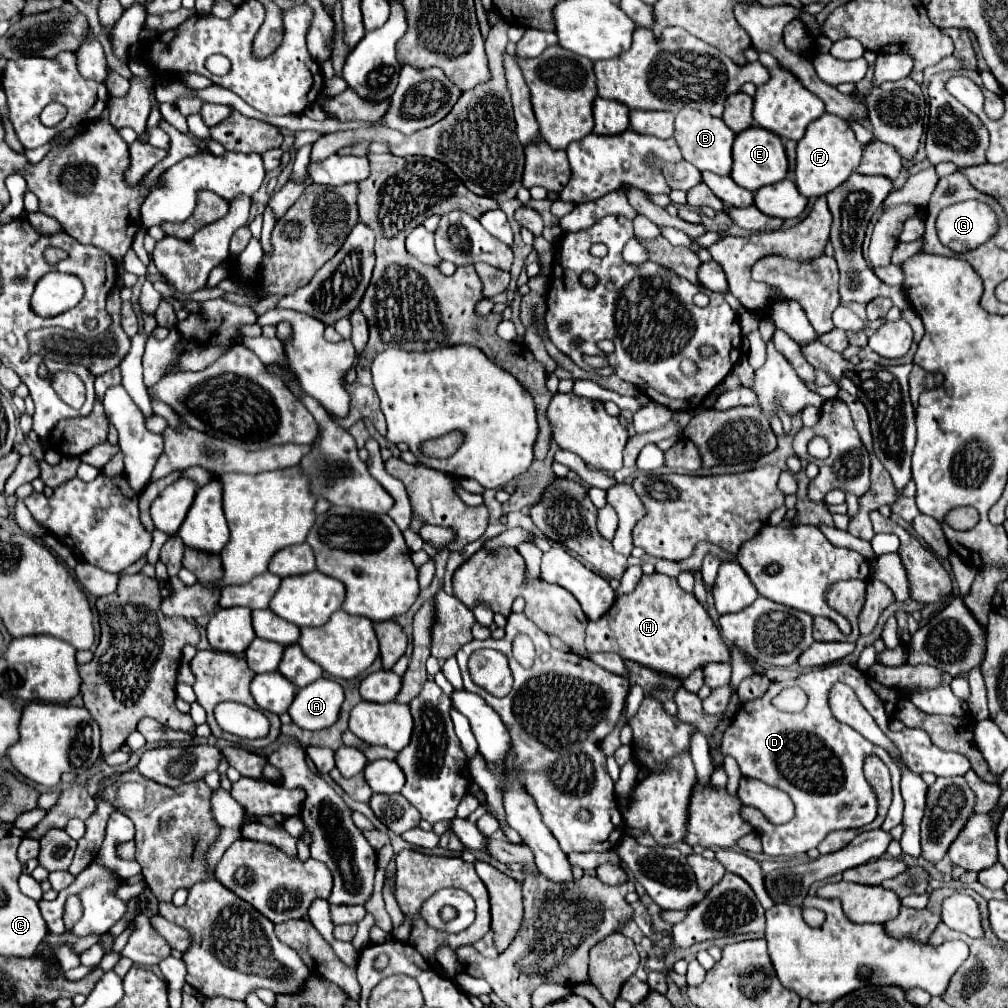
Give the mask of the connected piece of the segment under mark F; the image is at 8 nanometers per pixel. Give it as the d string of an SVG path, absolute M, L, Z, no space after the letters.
M823 114L813 124L809 124L805 136L797 142L795 184L799 192L807 198L811 196L817 198L817 196L825 196L827 192L835 190L857 168L861 160L861 152L863 152L863 146L857 142L847 120L833 116L833 114Z

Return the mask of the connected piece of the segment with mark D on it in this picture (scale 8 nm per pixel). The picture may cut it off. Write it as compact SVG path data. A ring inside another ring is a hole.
M843 662L815 668L807 674L801 674L795 680L771 682L769 690L761 698L753 702L745 702L737 710L721 744L721 752L737 760L743 776L755 776L757 780L763 780L765 784L787 792L795 804L795 818L781 826L773 826L771 822L767 822L756 808L742 806L741 815L761 834L763 852L769 856L801 854L801 852L815 848L833 830L861 828L873 822L873 818L877 816L877 800L875 800L871 786L867 784L863 776L863 760L871 754L879 756L887 764L891 774L892 803L881 828L889 832L893 826L901 823L903 802L901 802L901 792L899 792L899 778L901 778L899 768L883 748L871 744L857 730L833 718L829 704L827 704L827 692L833 680L841 680L849 684L853 690L857 690L857 698L861 700L865 710L871 712L879 728L897 744L897 748L901 750L901 758L905 760L905 764L911 764L913 772L917 774L937 772L937 776L965 776L971 770L971 764L963 754L945 752L933 746L925 730L909 730L909 728L903 732L889 730L889 720L893 718L895 708L901 702L901 698L909 698L920 710L928 714L970 715L967 702L959 700L951 692L953 676L947 672L943 672L943 680L939 682L939 686L927 688L927 690L883 686L875 678ZM789 686L799 686L809 696L807 706L797 714L781 712L771 702L783 688L789 688Z

